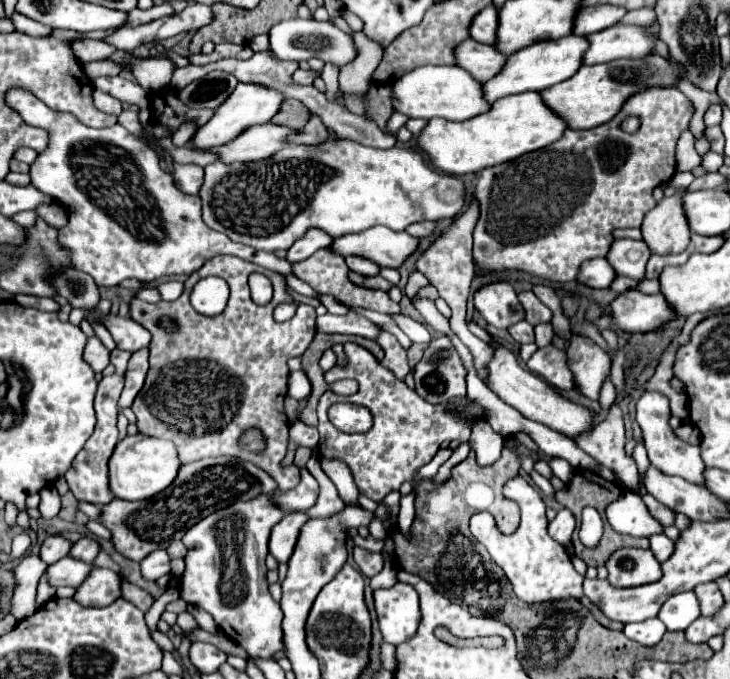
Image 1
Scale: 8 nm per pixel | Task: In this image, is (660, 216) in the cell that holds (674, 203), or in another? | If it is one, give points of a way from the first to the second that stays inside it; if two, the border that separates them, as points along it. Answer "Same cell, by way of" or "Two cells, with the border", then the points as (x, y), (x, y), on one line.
Same cell, by way of (667, 209)

